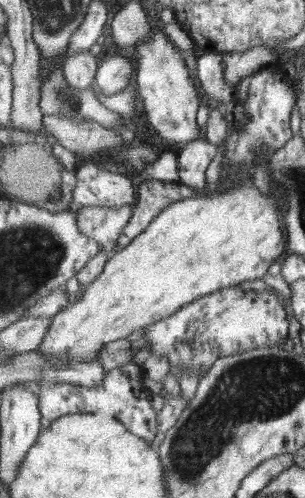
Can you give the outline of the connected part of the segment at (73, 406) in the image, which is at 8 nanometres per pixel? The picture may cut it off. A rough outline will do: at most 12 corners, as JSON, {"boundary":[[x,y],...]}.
{"boundary":[[43,383],[45,429],[64,414],[80,412],[80,385]]}

